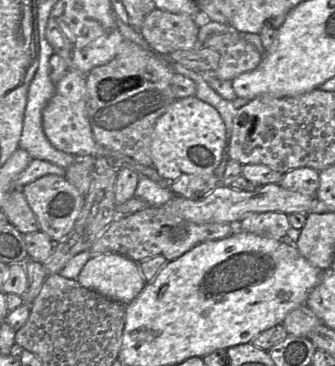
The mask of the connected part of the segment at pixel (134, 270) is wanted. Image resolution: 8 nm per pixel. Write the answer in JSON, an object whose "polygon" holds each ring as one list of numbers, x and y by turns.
{"polygon":[[100,253,91,257,77,281,85,288,125,305,134,300,147,283,139,264,118,253]]}

